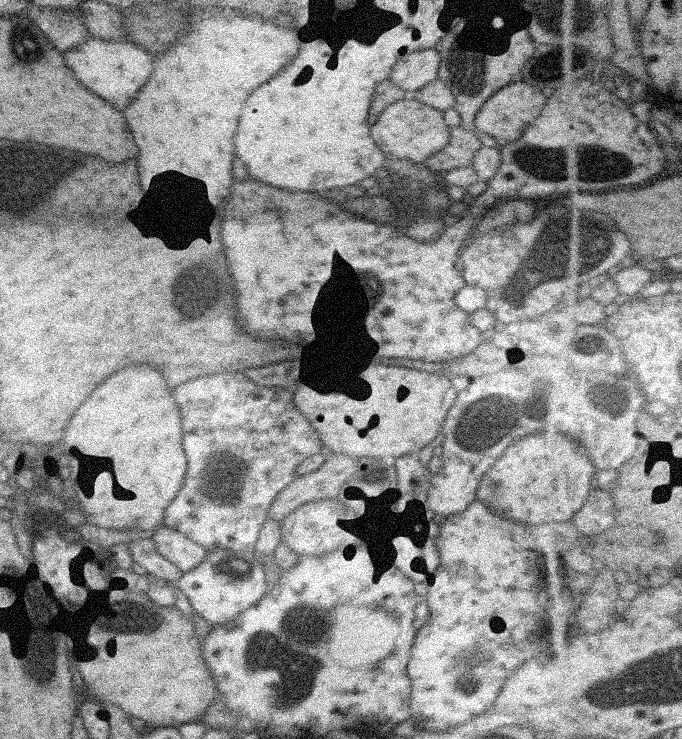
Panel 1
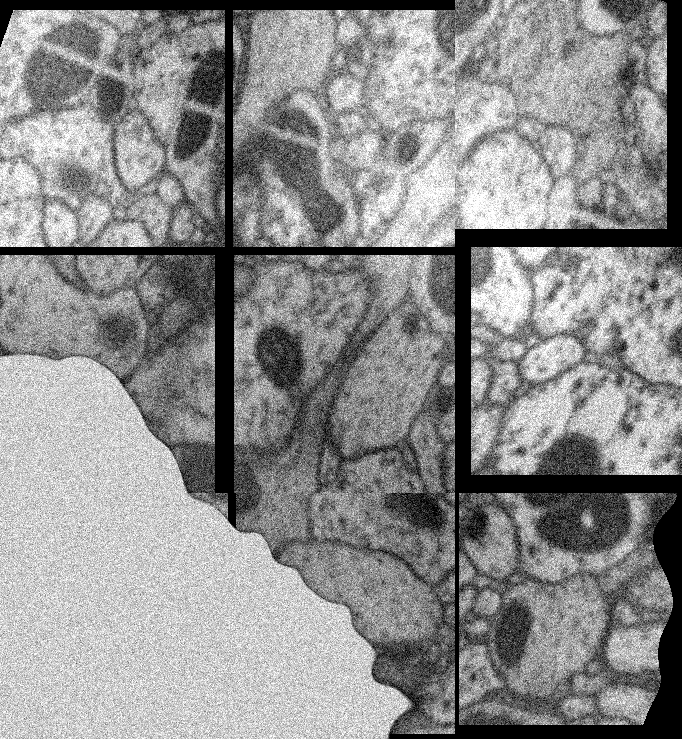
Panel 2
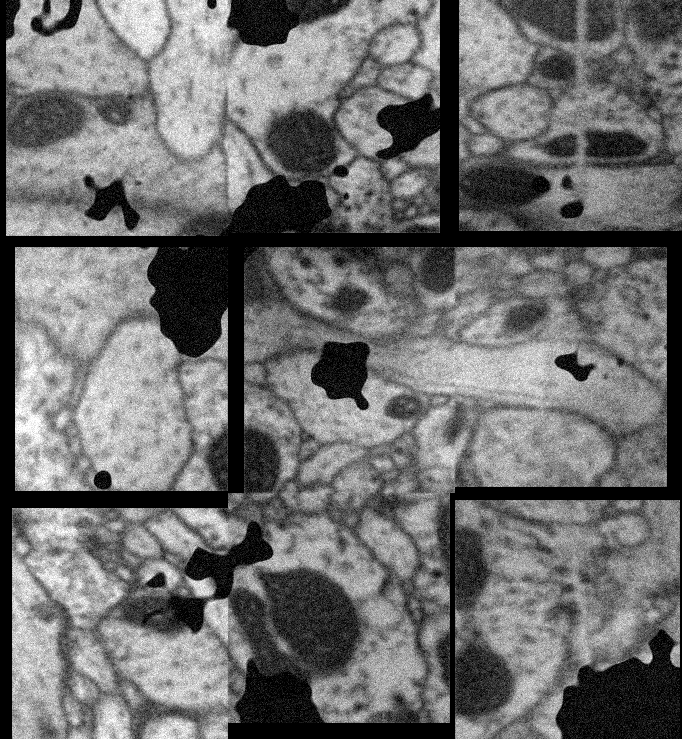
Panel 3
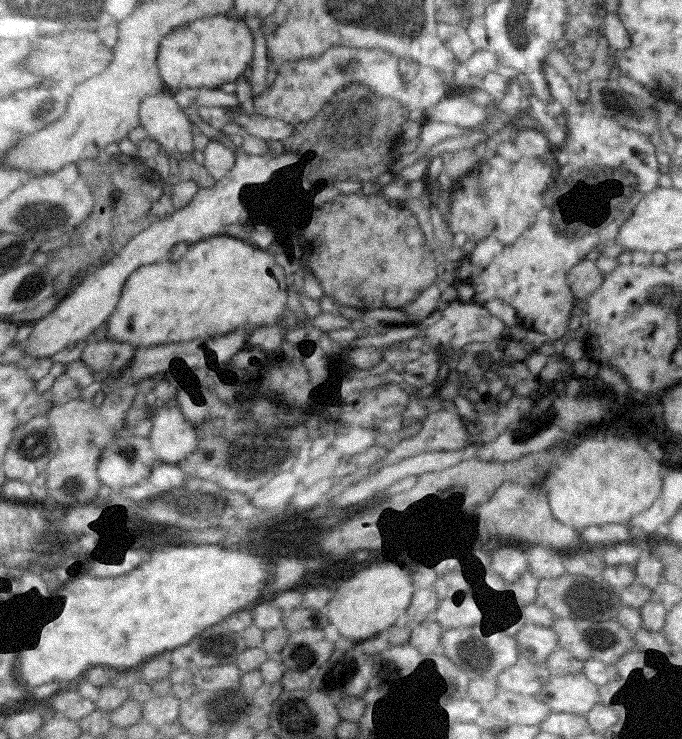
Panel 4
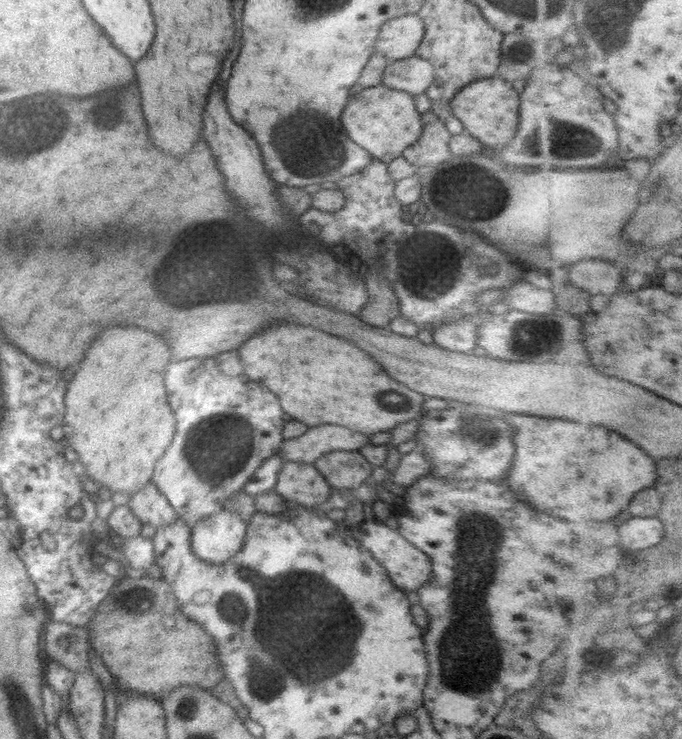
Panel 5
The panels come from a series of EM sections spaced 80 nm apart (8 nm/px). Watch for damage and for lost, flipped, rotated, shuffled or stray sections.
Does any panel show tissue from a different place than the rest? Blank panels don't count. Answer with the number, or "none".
4

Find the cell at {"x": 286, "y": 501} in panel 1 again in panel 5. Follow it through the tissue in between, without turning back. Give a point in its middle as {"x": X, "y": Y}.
{"x": 318, "y": 441}

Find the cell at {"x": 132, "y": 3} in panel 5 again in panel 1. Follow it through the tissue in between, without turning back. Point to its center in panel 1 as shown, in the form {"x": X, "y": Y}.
{"x": 111, "y": 70}

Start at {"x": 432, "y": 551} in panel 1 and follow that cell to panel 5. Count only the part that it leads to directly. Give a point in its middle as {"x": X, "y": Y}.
{"x": 406, "y": 566}

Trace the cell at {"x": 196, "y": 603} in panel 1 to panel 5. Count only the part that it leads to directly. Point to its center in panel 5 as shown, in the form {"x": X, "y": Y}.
{"x": 218, "y": 536}

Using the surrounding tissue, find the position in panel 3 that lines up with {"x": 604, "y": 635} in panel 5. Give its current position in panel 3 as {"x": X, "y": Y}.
{"x": 615, "y": 633}

